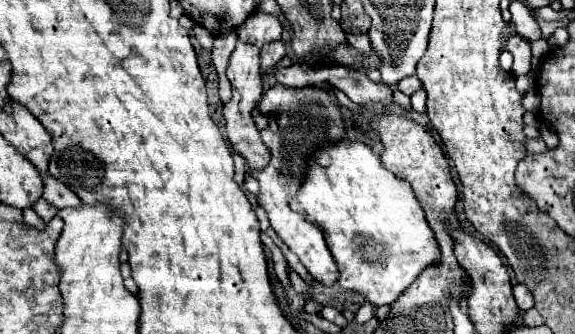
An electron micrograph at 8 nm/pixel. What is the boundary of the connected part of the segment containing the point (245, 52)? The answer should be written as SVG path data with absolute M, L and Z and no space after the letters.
M237 39L237 45L235 45L235 51L231 53L229 57L229 67L227 67L227 77L231 81L231 89L233 89L233 97L223 105L223 115L225 115L225 121L227 121L227 137L233 145L233 149L237 153L241 153L247 161L249 161L249 167L263 167L263 163L267 163L267 147L263 147L263 141L259 139L259 131L251 119L251 111L255 109L255 103L259 103L259 99L263 97L263 79L261 79L261 61L259 61L259 47L255 47L253 43L249 41L241 41Z

